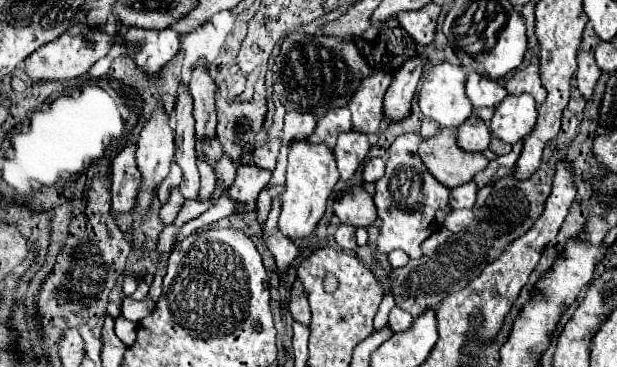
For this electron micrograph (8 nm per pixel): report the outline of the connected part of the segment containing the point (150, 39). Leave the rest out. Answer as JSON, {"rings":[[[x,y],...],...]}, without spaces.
{"rings":[[[128,27],[124,39],[128,39],[130,43],[140,43],[140,51],[136,51],[134,61],[140,69],[144,69],[150,75],[158,75],[160,69],[180,49],[176,33],[152,33],[138,27]]]}

